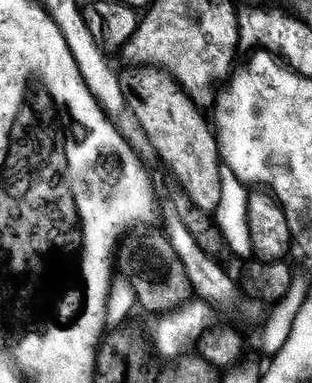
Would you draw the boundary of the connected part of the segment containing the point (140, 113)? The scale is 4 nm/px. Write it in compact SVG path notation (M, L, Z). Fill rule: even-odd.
M143 68L137 74L133 86L141 103L136 104L134 112L149 142L157 150L158 159L182 175L216 171L219 166L216 133L201 114L198 103L165 71Z

